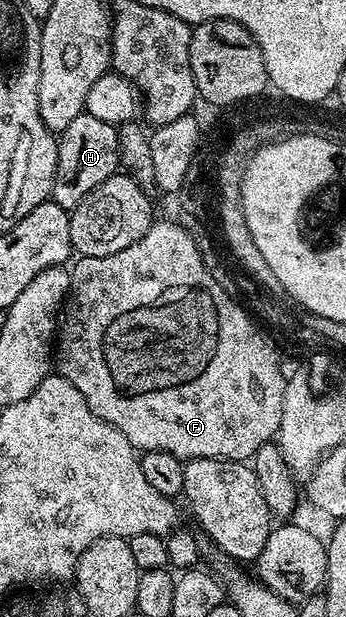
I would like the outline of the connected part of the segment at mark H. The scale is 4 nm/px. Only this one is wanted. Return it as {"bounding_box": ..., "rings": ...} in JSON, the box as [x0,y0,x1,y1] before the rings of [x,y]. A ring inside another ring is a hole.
{"bounding_box":[52,113,120,211],"rings":[[[87,113],[75,116],[75,120],[71,120],[71,124],[67,124],[67,128],[59,134],[52,201],[59,203],[65,210],[72,211],[88,193],[117,174],[120,166],[117,126]]]}

